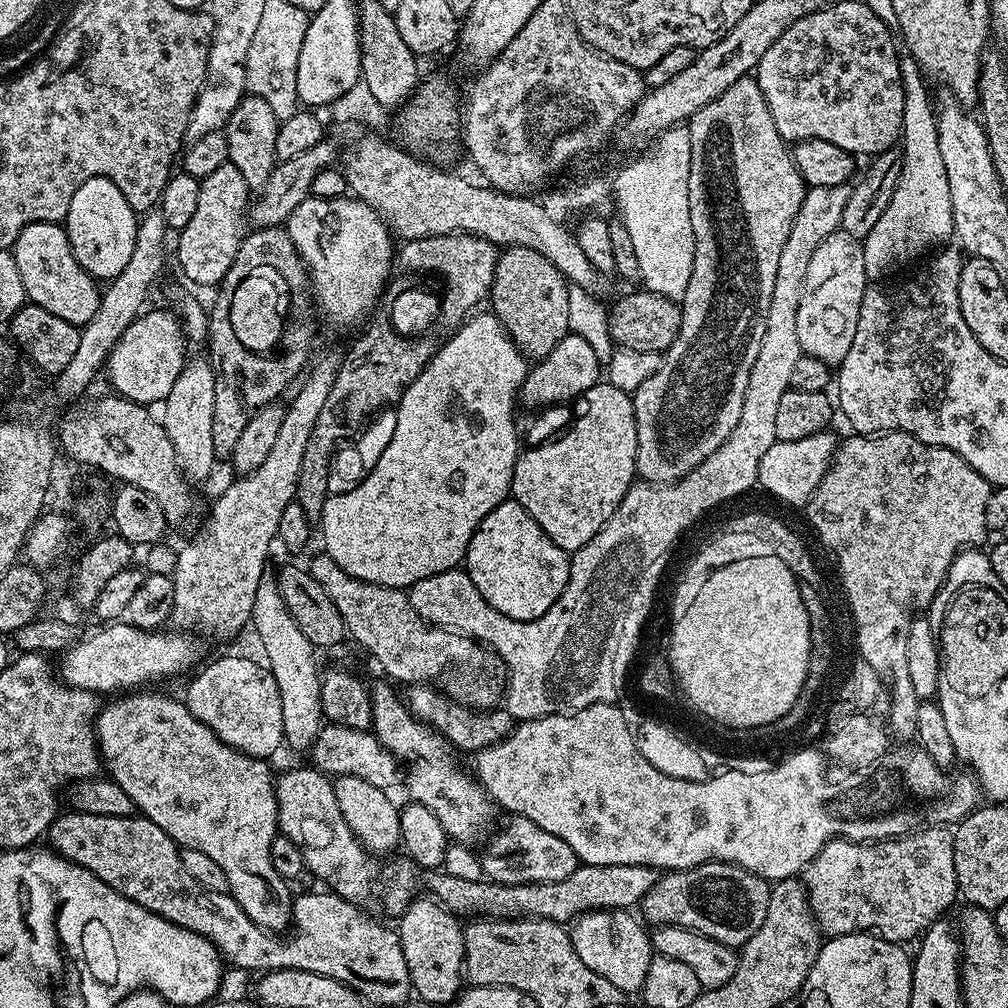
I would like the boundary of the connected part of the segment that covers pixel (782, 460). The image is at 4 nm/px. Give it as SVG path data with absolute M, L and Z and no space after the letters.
M825 430L794 442L779 440L774 446L770 446L762 454L756 476L757 485L786 504L800 507L807 505L832 463L832 456L838 447L838 438L831 432Z

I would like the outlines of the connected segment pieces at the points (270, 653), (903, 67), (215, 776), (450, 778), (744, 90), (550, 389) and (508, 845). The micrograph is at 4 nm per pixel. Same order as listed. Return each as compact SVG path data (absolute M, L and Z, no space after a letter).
M265 574L262 578L258 578L250 628L251 631L256 631L256 636L264 647L263 659L266 661L266 667L272 673L274 682L278 682L282 698L284 744L296 752L307 753L325 723L320 697L322 672L321 669L316 669L317 649L302 634L298 623L287 609L286 602L279 593L279 582L275 575Z
M907 50L900 52L899 73L903 88L903 130L900 139L903 166L890 204L870 233L862 238L863 262L870 280L882 278L908 265L930 248L947 243L946 240L950 240L955 231L950 184L938 143L937 113L930 102L927 79Z
M138 690L124 694L113 704L105 703L96 717L96 746L100 749L107 775L136 804L136 812L145 816L154 826L166 830L180 848L202 850L218 862L226 873L228 892L248 917L267 932L284 934L292 922L292 901L289 881L283 880L274 870L270 846L278 834L278 802L274 771L267 759L234 750L210 730L190 711L183 699L163 696L152 690Z
M383 683L371 689L371 731L386 750L390 750L397 760L406 765L407 799L426 806L426 810L434 810L434 814L438 814L438 822L442 822L446 834L449 838L454 838L455 843L479 845L480 824L488 824L495 818L496 812L498 813L497 805L488 799L487 792L471 775L468 777L460 773L460 768L452 757L452 743L441 732L435 732L428 724L412 715L401 693L399 696L392 689L395 687L391 683Z
M751 75L738 78L732 86L727 87L718 98L706 102L686 122L690 134L690 174L688 175L688 205L690 206L690 226L692 227L692 273L686 286L684 299L679 301L682 314L682 326L678 330L678 338L663 353L658 374L646 378L638 390L631 393L634 406L634 418L638 430L638 450L636 451L636 475L641 481L649 484L675 484L686 474L693 472L738 426L738 418L742 418L742 406L746 400L746 390L750 380L750 370L758 358L758 349L762 347L762 334L766 334L766 322L770 310L770 294L774 294L774 274L778 274L778 258L782 255L782 246L786 246L786 237L790 234L790 226L798 214L798 206L802 206L802 198L806 185L798 170L789 145L778 134L778 126L774 126L774 118L770 118L770 106L766 106L766 98L762 98L762 90Z
M569 334L546 354L546 358L535 361L529 367L528 374L524 378L518 393L518 404L521 409L534 408L541 410L552 405L567 405L570 400L579 401L590 386L601 383L602 357L594 354L590 342L586 338Z
M512 816L509 824L479 853L485 877L494 884L545 884L562 882L574 874L582 861L558 834L534 826L525 816Z

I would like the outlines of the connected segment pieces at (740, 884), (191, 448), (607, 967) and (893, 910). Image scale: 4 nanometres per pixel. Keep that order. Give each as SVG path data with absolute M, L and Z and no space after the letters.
M699 864L697 868L685 868L683 870L668 870L656 881L654 886L644 895L642 909L643 919L652 926L673 924L689 928L695 932L701 932L703 936L714 938L726 946L739 949L762 926L766 918L766 906L770 906L770 894L772 889L769 881L764 880L758 874L750 870L740 868L736 864Z
M207 359L192 360L185 363L182 374L178 374L178 382L174 382L170 394L162 402L163 414L160 414L160 421L166 430L167 437L170 438L174 446L179 468L189 483L198 484L204 481L212 472L214 462L217 461L217 454L213 444L213 422L214 422L214 397L216 395L216 370Z
M622 908L585 912L576 917L570 928L572 945L578 958L582 958L582 962L586 962L586 966L590 966L594 974L602 974L602 978L618 986L618 990L625 994L639 993L643 989L646 970L650 970L654 955L649 929L632 915L631 911Z
M925 826L919 832L898 836L894 840L831 840L826 842L826 846L822 846L822 850L806 865L802 873L802 883L808 891L808 905L812 907L812 916L825 937L871 932L883 940L915 941L958 900L952 832L944 826Z

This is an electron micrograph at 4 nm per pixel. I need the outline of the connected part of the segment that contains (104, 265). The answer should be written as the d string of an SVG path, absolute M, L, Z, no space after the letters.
M90 178L90 182L82 182L78 190L74 190L74 198L70 198L70 210L66 221L68 245L77 262L90 275L100 282L111 282L130 258L134 250L138 213L126 202L122 190L114 186L106 178Z

